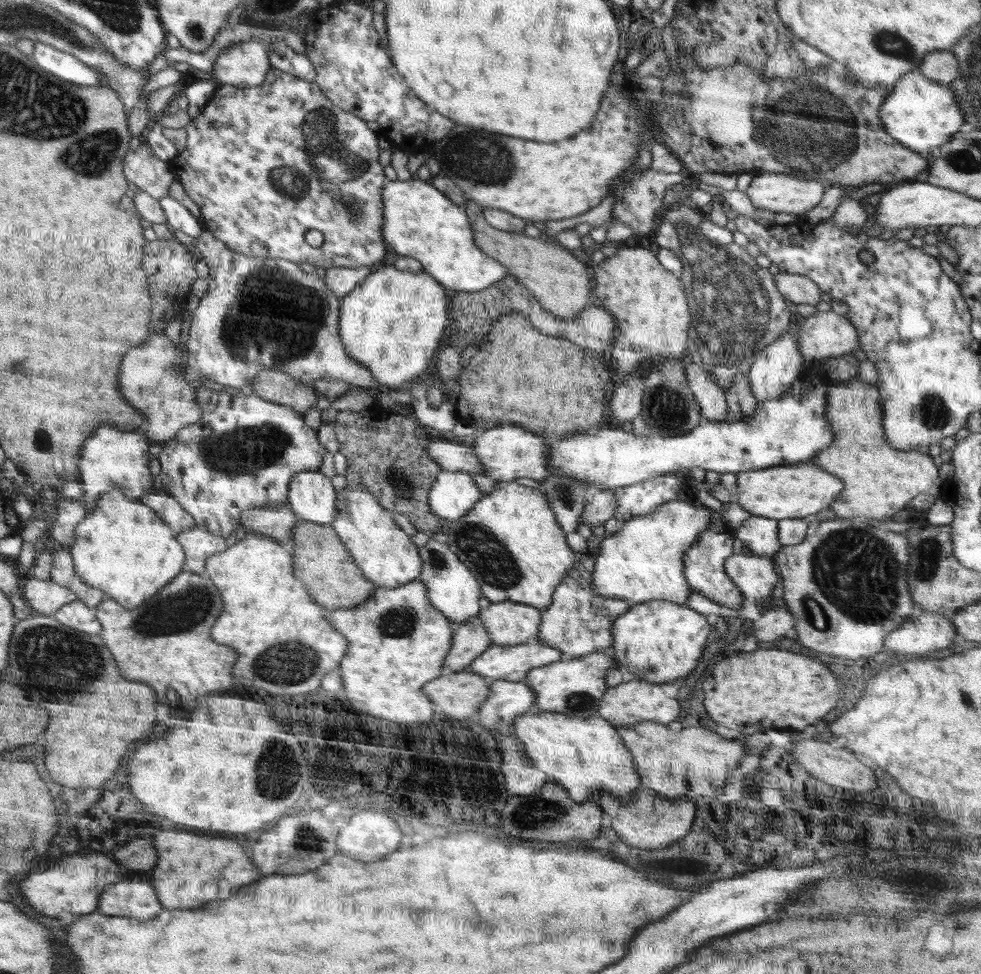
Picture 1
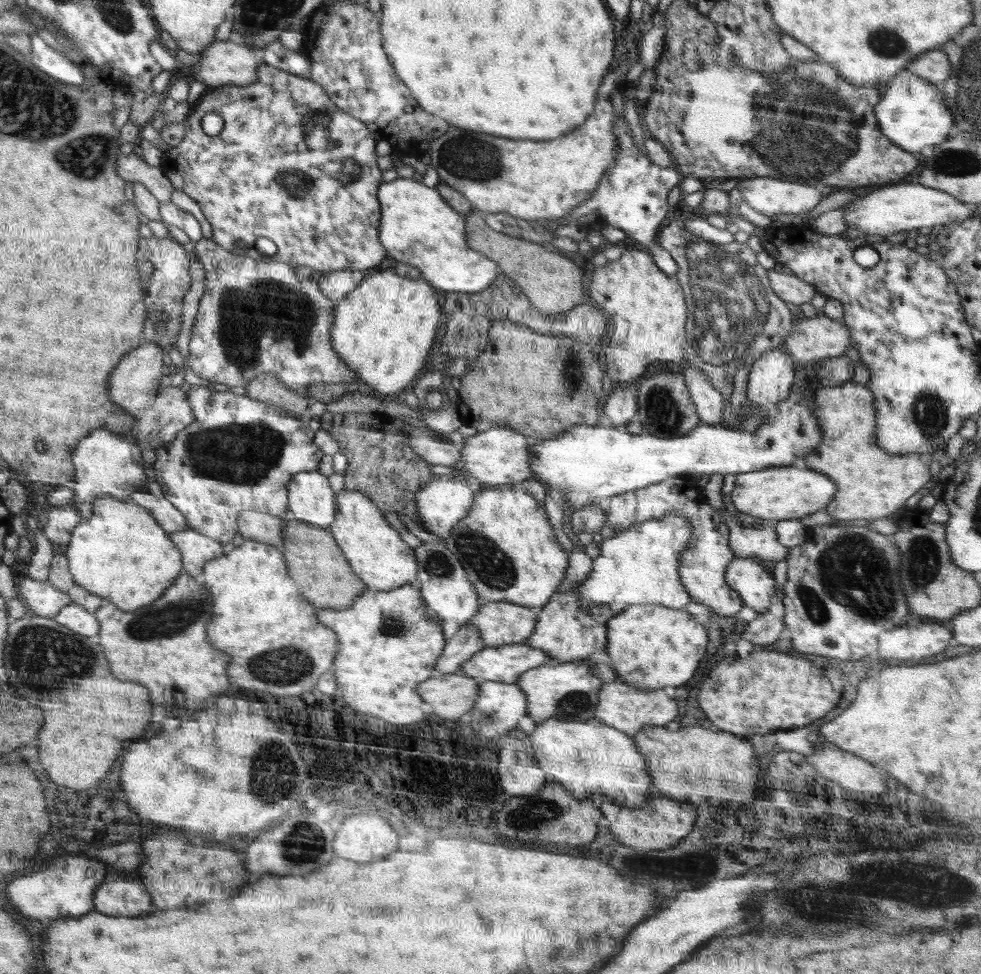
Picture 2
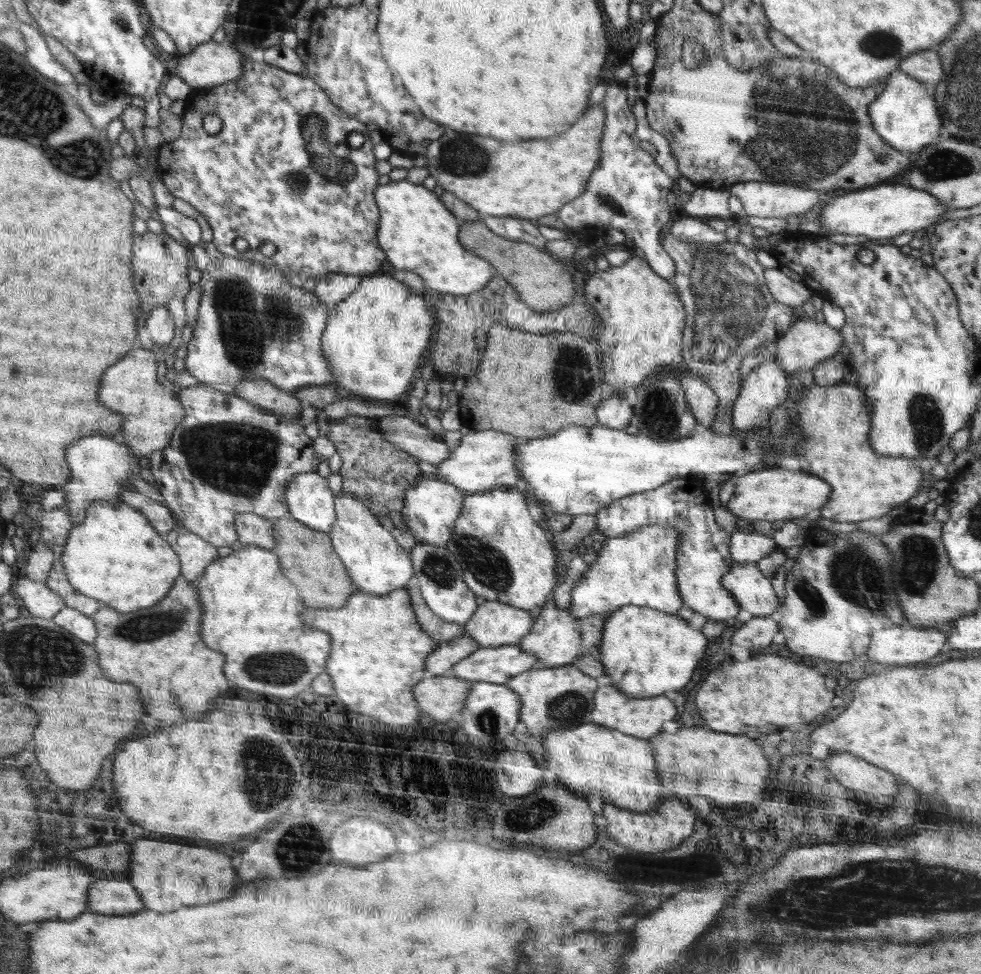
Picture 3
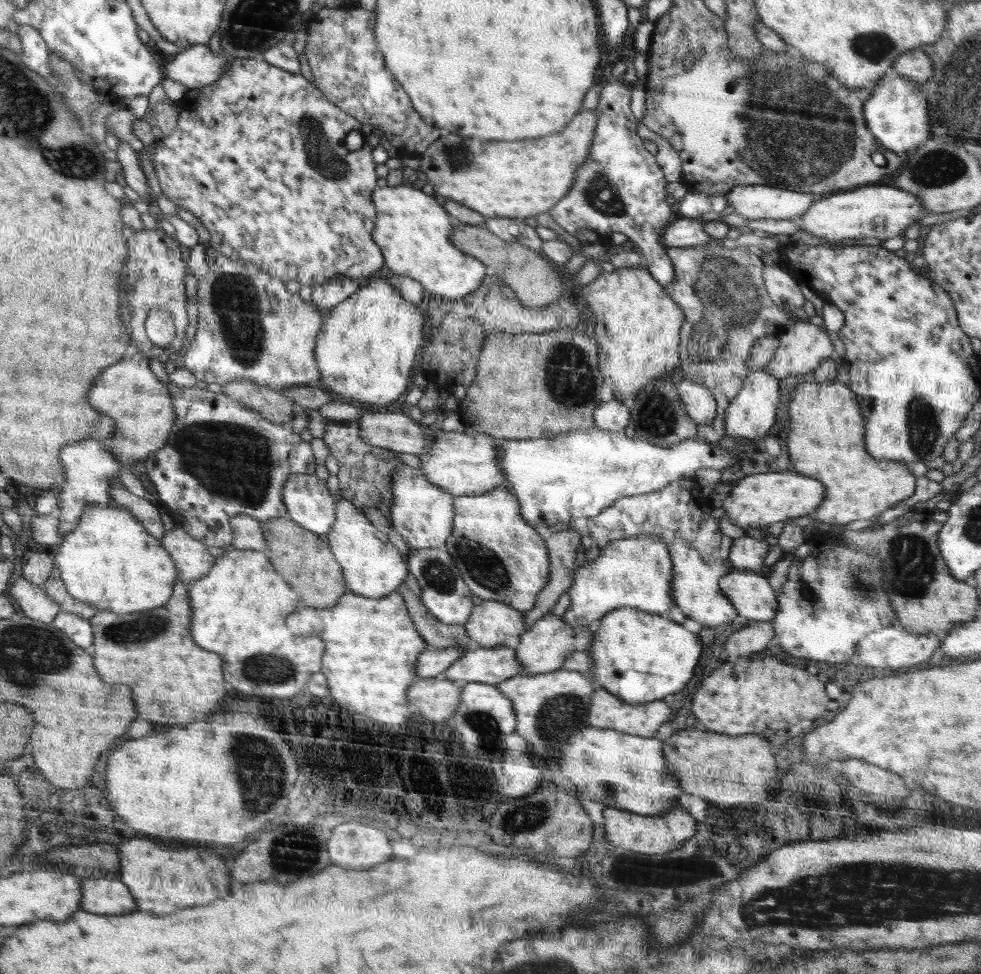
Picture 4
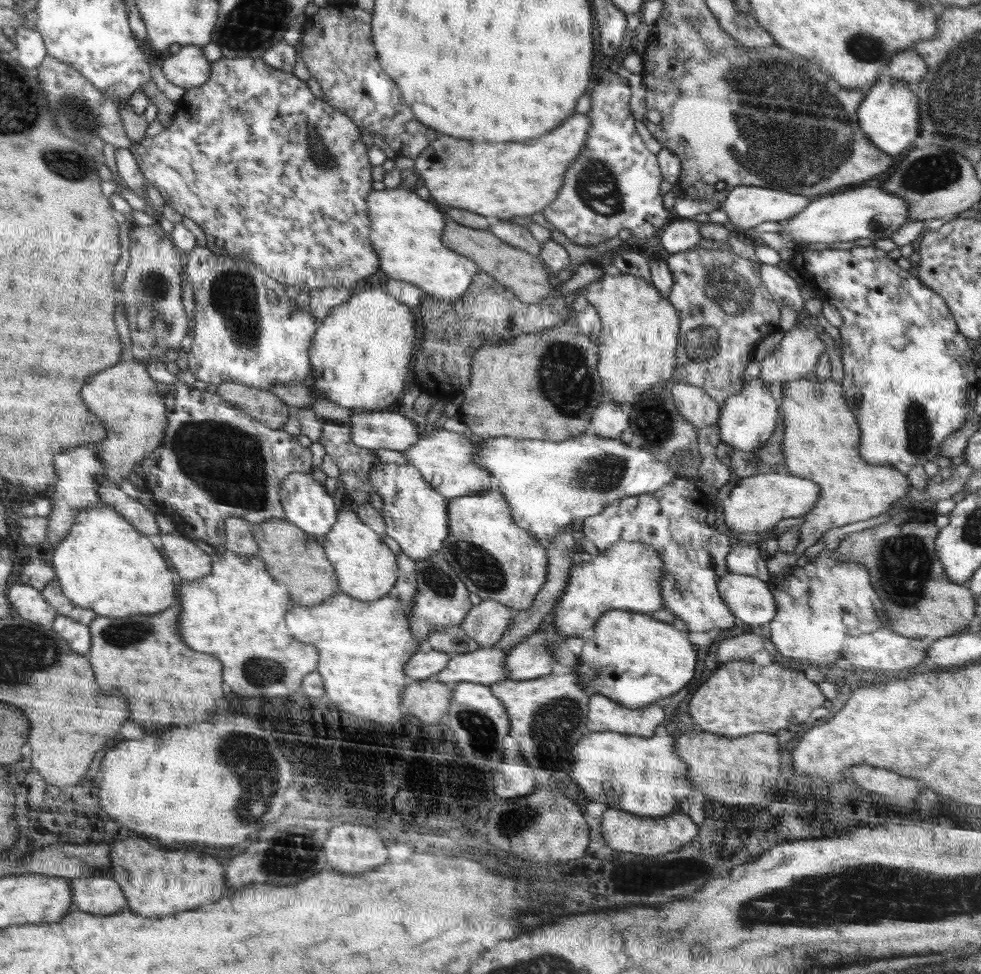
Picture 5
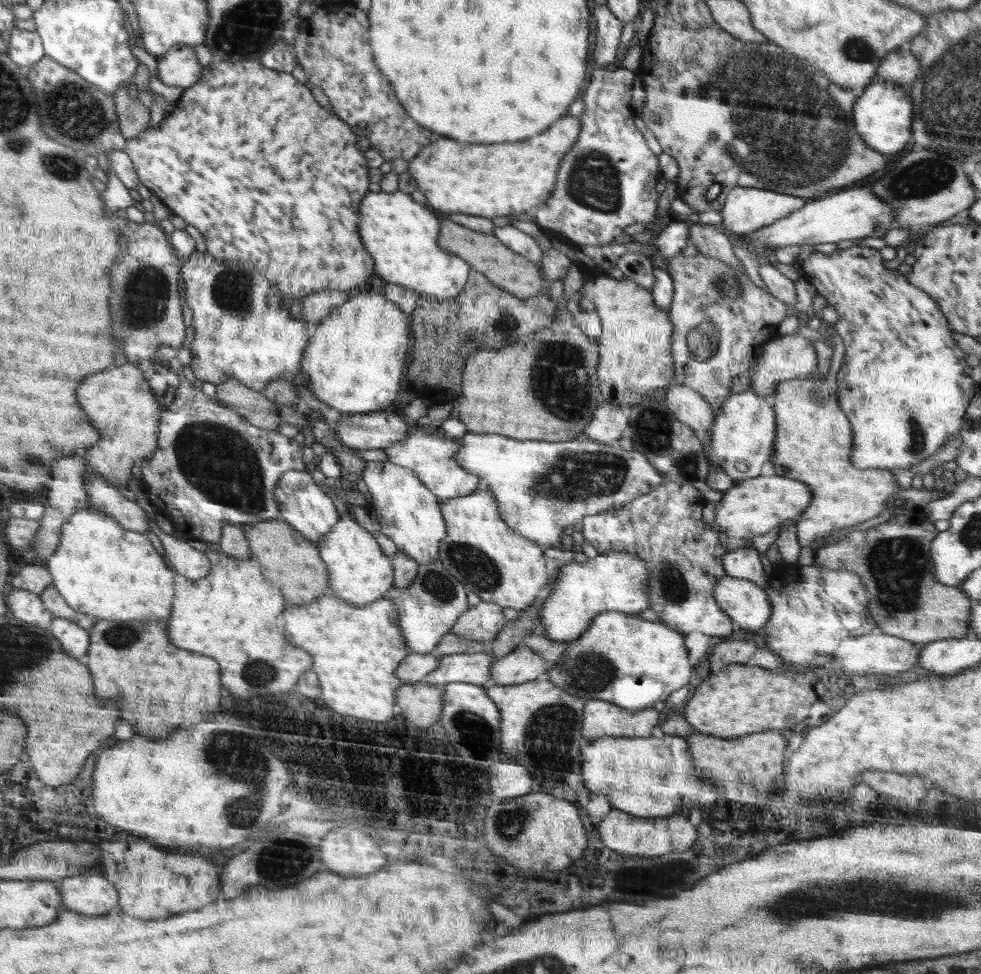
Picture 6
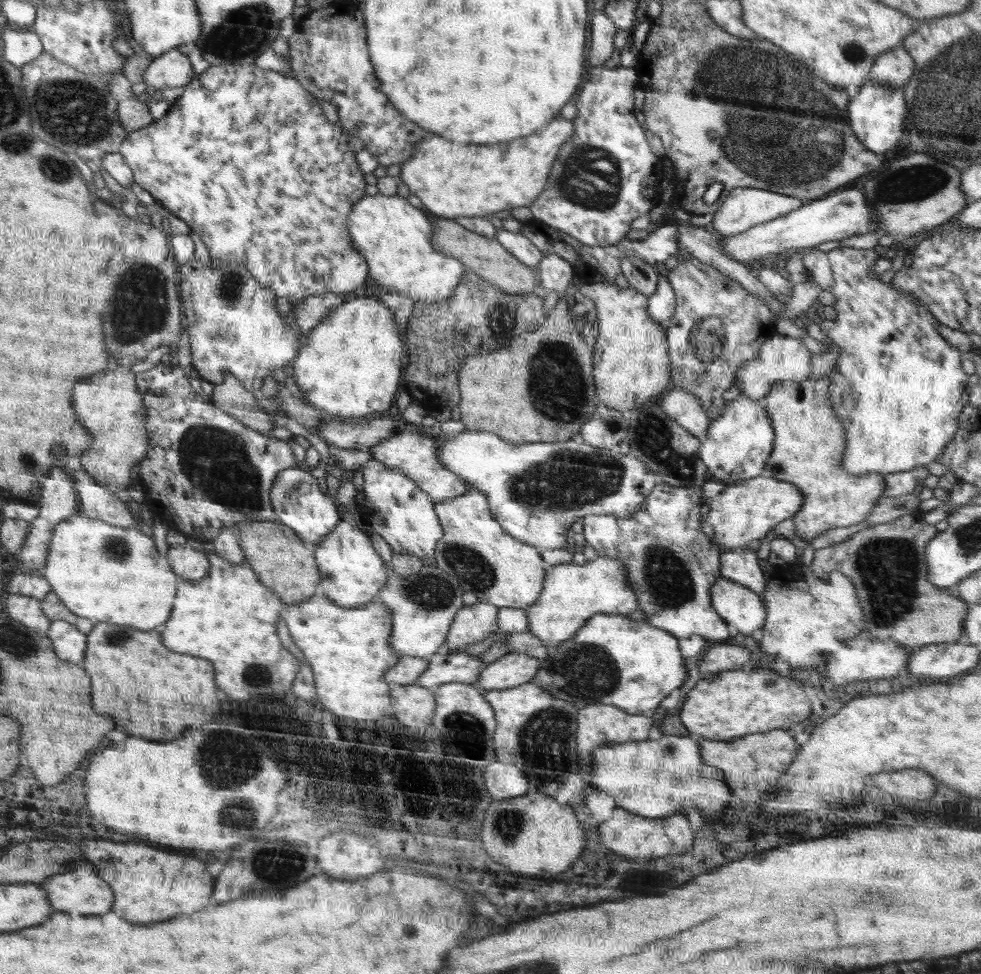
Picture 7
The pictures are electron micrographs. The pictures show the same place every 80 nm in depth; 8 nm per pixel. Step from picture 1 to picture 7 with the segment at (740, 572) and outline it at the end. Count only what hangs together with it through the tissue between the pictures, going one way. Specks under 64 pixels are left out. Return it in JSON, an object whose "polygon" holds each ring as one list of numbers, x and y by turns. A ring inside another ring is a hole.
{"polygon":[[724,578,710,588,712,608,726,624,736,626,744,636,763,628,766,609,760,596,747,586]]}

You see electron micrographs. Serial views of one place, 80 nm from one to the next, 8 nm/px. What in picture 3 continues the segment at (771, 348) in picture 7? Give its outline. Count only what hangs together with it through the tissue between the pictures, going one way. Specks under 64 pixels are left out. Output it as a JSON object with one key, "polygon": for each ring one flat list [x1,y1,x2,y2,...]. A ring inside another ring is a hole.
{"polygon":[[809,318,795,319,794,326,777,340,778,359,786,374,809,371,834,356,843,343,840,331]]}

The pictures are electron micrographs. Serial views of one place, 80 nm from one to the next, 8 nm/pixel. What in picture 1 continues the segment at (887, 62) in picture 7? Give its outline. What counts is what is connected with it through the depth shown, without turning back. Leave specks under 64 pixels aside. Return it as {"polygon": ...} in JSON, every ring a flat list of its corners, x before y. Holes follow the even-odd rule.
{"polygon":[[940,50,940,52,926,54,916,70,927,79,947,85,960,80,958,59,950,50]]}

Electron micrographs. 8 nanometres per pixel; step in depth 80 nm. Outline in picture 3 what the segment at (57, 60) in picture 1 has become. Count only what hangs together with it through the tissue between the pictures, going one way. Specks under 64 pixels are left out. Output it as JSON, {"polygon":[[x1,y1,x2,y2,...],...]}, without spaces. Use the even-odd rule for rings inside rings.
{"polygon":[[18,23,15,27,22,33,26,43,27,49,23,56,27,59,28,63,36,66,36,70,40,70,40,74,44,74,46,78,52,78,54,82,76,85,76,80,72,73,54,59,44,37,36,29,25,23]]}

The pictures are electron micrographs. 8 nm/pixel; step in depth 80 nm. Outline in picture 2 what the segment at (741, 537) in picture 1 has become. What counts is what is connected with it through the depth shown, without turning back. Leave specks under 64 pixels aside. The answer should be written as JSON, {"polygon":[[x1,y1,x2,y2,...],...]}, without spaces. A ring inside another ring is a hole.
{"polygon":[[731,519,728,522,729,547,732,549,733,555,774,562,785,560,791,548,777,541,774,523,765,520,762,525,743,527]]}

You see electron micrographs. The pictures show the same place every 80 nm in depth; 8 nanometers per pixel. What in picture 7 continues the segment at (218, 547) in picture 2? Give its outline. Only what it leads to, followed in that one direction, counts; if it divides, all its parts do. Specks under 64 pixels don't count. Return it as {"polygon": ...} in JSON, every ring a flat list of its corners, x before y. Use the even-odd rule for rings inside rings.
{"polygon":[[174,544,169,545,167,557,172,570,181,578,198,581,210,576,211,563,208,552,198,551,187,544]]}

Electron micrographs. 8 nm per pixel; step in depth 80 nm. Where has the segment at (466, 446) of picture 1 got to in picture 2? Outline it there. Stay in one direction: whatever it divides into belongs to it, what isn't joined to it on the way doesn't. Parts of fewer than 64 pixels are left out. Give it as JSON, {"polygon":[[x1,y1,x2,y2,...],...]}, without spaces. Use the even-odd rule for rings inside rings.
{"polygon":[[409,423,406,428,408,435,412,435,412,449,418,451,432,465,452,467,460,460,461,450,456,448,452,442,437,440,424,427,419,427,414,423]]}

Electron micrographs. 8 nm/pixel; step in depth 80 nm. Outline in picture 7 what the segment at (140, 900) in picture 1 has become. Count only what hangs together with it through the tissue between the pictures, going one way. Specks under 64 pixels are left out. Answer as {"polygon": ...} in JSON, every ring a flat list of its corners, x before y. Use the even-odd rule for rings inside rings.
{"polygon":[[82,859,76,862,74,867,70,867,62,874,57,874,41,882,43,890,46,891,48,902,52,902,54,913,63,912,76,915,99,916,111,912,115,895,111,885,104,882,100,873,88,861]]}

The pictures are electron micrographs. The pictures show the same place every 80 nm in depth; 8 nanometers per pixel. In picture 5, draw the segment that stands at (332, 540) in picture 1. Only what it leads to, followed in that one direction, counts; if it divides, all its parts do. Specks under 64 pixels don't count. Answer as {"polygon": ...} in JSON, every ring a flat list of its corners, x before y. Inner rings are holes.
{"polygon":[[272,519,254,524,254,537,258,542,258,555,262,556,272,577,285,584,300,606,314,606,338,593,339,576,327,558,322,541,306,534,300,527,285,519]]}

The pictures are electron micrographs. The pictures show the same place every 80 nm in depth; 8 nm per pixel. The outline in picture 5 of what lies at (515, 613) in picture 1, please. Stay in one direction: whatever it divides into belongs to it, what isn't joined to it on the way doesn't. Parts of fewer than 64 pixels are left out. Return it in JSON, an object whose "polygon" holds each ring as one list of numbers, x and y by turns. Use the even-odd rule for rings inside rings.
{"polygon":[[481,601,471,608,459,627,481,647,490,647,511,629,512,621,511,607,496,601]]}

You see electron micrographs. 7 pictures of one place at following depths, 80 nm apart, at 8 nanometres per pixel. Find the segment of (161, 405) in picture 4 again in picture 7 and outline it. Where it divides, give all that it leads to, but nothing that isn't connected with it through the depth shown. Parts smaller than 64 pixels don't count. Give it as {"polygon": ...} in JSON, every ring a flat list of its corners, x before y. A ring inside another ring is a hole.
{"polygon":[[119,365,114,371,105,371,104,374,98,374,96,378,90,378,88,382,80,382,80,386,76,386,75,415,84,429,92,435,89,449,80,454,79,462,96,482,102,483,110,491,128,490,130,484,128,476,132,466,147,456,150,435,145,426,147,418,145,418,143,398,139,393,138,382,135,381,135,374,130,371,130,368]]}

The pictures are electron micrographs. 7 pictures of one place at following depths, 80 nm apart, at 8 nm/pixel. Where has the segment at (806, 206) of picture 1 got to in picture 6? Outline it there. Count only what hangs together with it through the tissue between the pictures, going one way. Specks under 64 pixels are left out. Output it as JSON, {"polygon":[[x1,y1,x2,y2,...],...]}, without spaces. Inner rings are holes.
{"polygon":[[736,187,731,189,724,206,720,212,722,215,721,225,727,232,735,237,736,235,748,234,772,222,795,213,806,204,802,198,794,198,788,194,780,194,772,190,762,190,759,187]]}

